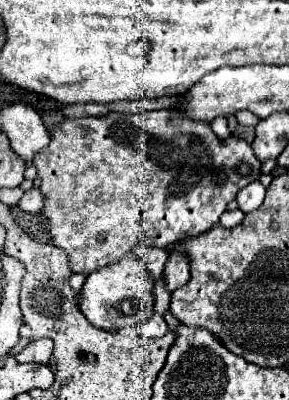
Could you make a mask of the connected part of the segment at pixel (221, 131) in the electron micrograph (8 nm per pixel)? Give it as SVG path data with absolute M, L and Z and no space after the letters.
M218 117L216 121L212 121L210 123L210 129L216 133L216 137L220 137L220 139L228 139L232 133L228 131L228 123L226 123L226 119L224 117Z

